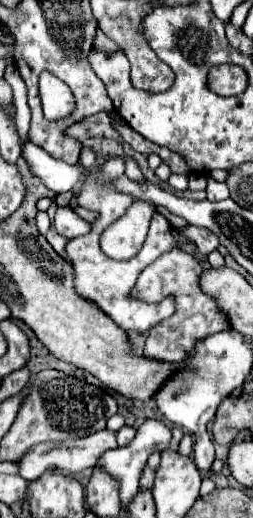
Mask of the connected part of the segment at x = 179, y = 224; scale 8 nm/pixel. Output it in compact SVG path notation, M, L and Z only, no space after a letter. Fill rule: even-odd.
M157 206L156 211L163 214L165 218L168 220L168 222L173 226L174 229L182 229L186 226L189 226L189 223L184 220L183 218L176 216L169 212L166 208L162 206Z

